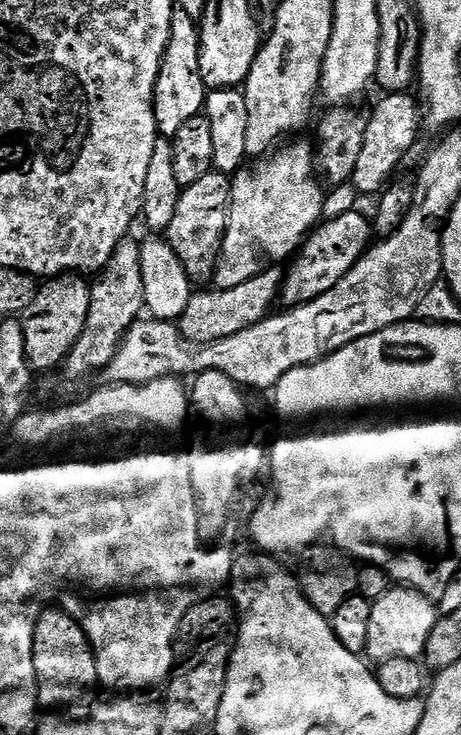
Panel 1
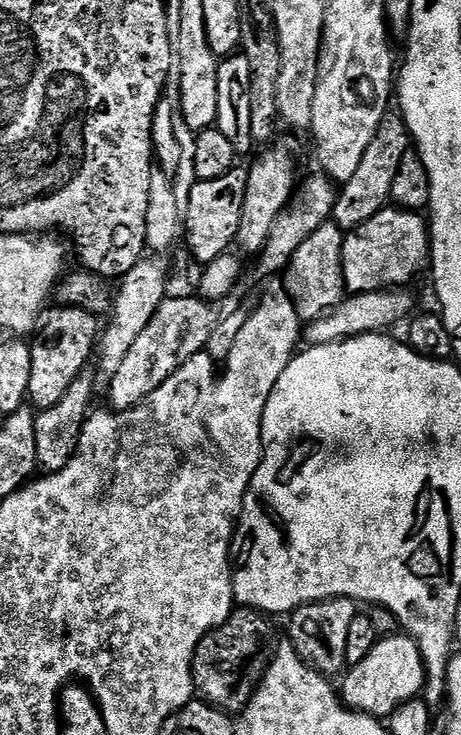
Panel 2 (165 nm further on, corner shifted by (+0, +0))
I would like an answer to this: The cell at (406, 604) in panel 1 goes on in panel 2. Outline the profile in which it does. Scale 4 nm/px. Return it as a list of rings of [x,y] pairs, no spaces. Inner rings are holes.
[[[407,634],[399,635],[377,639],[374,650],[370,650],[362,662],[347,669],[343,677],[344,692],[342,688],[342,699],[347,707],[368,716],[388,718],[408,700],[417,699],[425,691],[424,659],[416,641]]]

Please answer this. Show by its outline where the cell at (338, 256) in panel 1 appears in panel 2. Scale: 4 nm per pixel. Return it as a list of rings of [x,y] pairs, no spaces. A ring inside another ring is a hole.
[[[384,208],[370,222],[351,229],[344,237],[342,266],[349,293],[400,290],[415,276],[425,275],[430,264],[430,224],[421,213]]]

